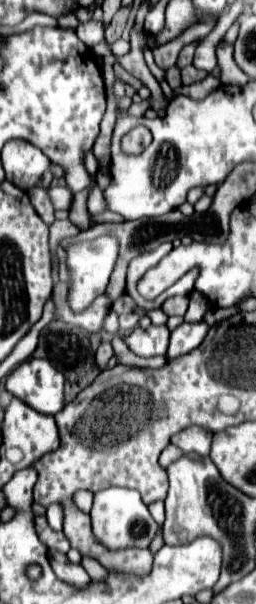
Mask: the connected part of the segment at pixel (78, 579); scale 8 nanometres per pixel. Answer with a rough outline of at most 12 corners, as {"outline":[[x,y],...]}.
{"outline":[[51,552],[57,578],[79,588],[91,580],[81,564],[61,552]]}

